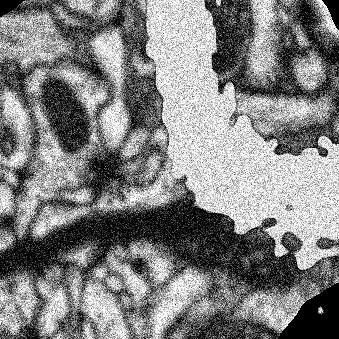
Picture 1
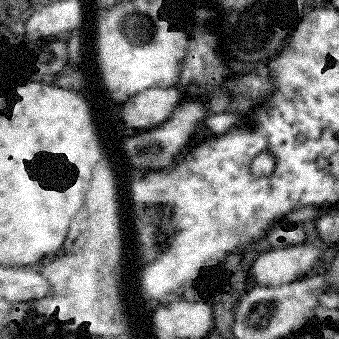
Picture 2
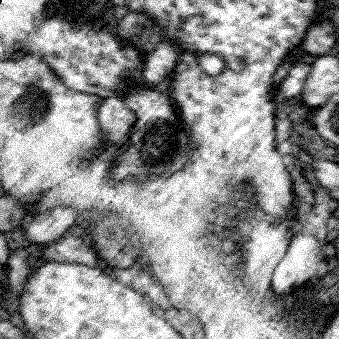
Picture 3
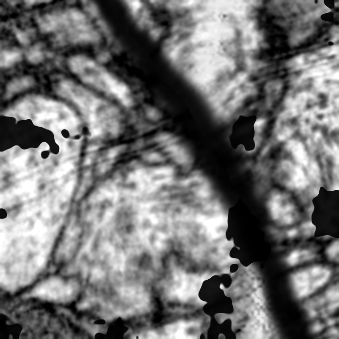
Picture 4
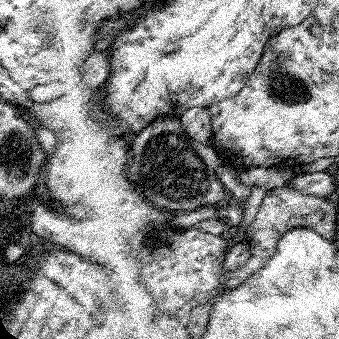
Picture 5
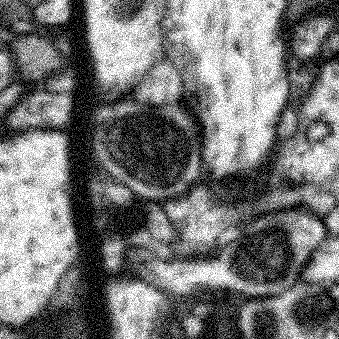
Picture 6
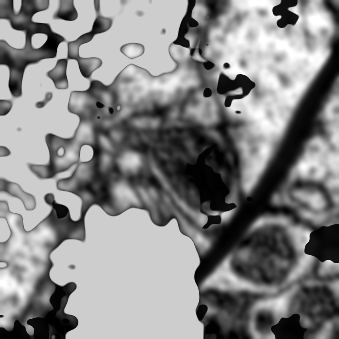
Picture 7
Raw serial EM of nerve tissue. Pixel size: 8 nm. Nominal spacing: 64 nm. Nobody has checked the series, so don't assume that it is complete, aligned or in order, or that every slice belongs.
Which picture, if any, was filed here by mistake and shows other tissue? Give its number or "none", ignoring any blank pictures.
1

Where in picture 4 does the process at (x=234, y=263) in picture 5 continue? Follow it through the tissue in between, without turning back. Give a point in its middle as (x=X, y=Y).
(x=107, y=161)

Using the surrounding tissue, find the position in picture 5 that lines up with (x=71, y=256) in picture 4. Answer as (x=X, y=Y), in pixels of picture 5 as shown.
(x=192, y=318)

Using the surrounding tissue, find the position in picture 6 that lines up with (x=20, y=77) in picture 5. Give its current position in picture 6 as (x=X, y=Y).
(x=317, y=180)

